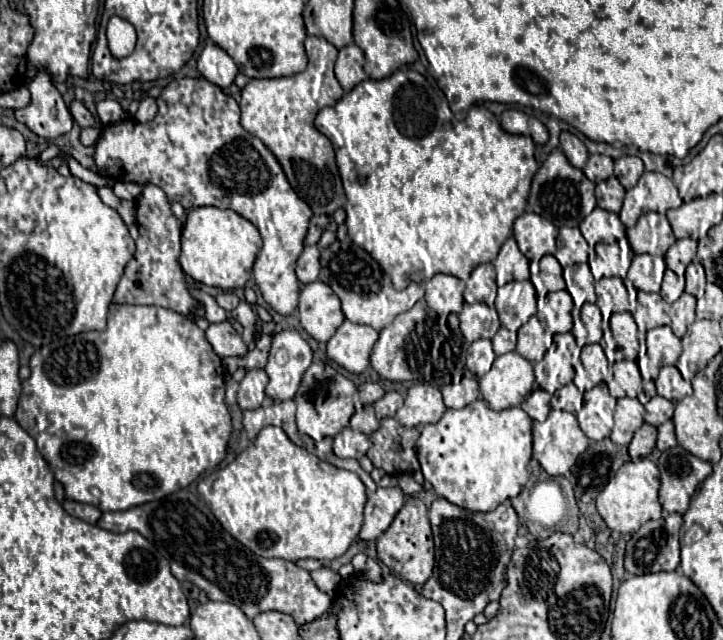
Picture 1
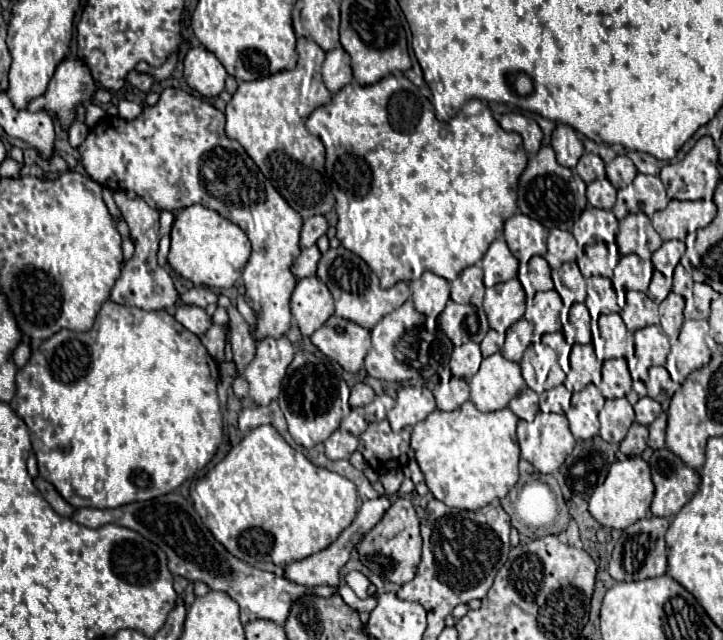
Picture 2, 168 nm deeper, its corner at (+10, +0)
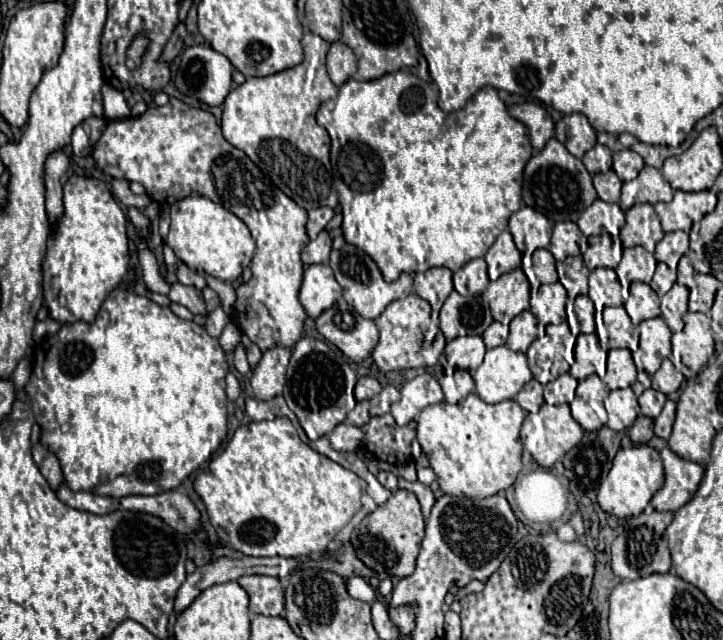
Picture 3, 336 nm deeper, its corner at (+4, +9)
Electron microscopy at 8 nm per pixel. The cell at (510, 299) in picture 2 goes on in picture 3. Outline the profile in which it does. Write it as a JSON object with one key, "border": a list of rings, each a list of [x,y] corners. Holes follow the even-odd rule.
{"border":[[[523,269],[501,275],[487,287],[489,307],[495,321],[509,325],[515,315],[529,309],[529,281]]]}

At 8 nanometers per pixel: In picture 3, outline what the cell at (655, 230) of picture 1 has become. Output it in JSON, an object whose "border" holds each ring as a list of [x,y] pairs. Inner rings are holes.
{"border":[[[649,203],[633,205],[625,215],[627,215],[627,223],[621,229],[623,247],[641,245],[647,251],[653,251],[657,241],[661,241],[665,235],[653,205],[649,205]]]}

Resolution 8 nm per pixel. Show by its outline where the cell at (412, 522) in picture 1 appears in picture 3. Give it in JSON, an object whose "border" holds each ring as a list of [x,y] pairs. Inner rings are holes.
{"border":[[[395,491],[383,505],[371,511],[351,533],[355,555],[375,573],[391,577],[407,577],[415,571],[415,559],[421,549],[425,521],[417,497],[411,491]]]}

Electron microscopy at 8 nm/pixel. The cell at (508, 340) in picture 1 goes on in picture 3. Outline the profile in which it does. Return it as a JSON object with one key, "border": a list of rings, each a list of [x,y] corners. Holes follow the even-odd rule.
{"border":[[[493,321],[493,323],[485,329],[485,333],[483,333],[483,341],[485,341],[487,349],[505,345],[505,341],[507,341],[507,333],[509,333],[509,327],[507,327],[507,325],[501,325],[501,323]]]}

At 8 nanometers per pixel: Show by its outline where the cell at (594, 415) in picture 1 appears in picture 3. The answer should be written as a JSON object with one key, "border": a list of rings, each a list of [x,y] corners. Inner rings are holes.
{"border":[[[591,375],[577,385],[575,399],[571,403],[571,413],[573,419],[585,429],[585,431],[595,431],[601,429],[607,423],[607,413],[603,407],[603,401],[607,397],[609,389],[601,383],[597,375]]]}

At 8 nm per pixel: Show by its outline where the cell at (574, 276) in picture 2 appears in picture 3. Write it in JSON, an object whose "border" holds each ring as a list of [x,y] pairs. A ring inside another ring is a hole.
{"border":[[[582,255],[567,257],[565,261],[557,261],[556,270],[559,283],[563,283],[571,299],[575,299],[577,295],[587,295],[589,269],[585,267]]]}

